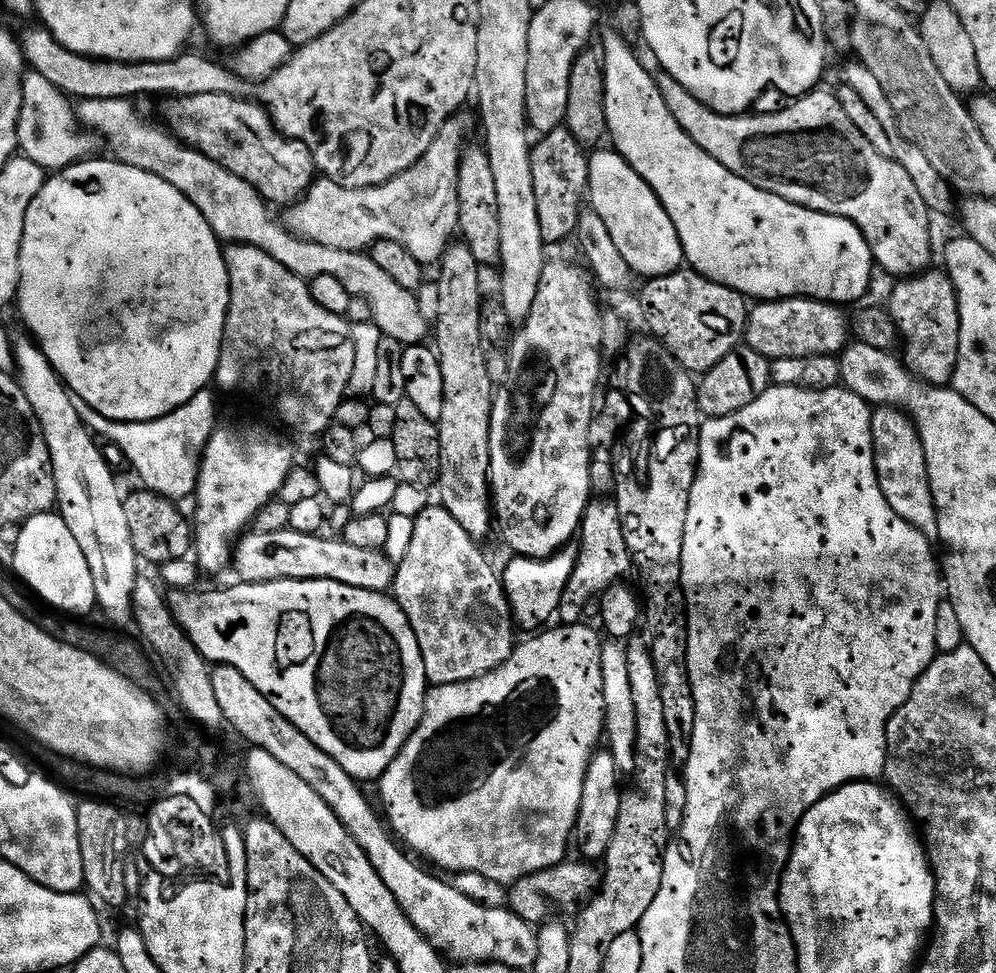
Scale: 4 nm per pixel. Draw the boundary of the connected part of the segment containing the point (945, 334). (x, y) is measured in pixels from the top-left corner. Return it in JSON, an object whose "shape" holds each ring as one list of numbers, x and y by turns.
{"shape":[[925,270,919,276,910,276,899,281,900,284,888,296,886,309,896,323,899,339,902,341,902,359,905,368,925,384,948,386,955,374,955,364,959,352,959,304,952,280,944,270,932,272]]}

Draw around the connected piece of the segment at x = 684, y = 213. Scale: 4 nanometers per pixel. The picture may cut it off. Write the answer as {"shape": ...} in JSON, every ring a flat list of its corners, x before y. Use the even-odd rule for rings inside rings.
{"shape":[[605,28,602,61,611,147,652,187,666,214,670,214,670,222,674,222,674,230,678,230,682,242,687,267,756,302,811,298,845,306,851,300,862,299,872,284,874,261,858,226,846,218,815,212,786,198,778,198,778,194,770,194,738,178,738,174,730,174,722,162,714,162,714,158,674,122,674,114,670,114,666,102,662,102,655,75,640,65,637,49,628,45,615,28]]}

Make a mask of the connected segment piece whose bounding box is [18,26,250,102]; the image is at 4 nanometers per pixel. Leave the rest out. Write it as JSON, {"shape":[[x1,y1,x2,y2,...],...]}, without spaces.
{"shape":[[43,26,28,28,19,33,20,49,24,51,25,65,42,74,50,86,58,86,73,101,82,100,132,100,136,96,193,96,194,94,226,94,243,97,250,85,236,75,231,67,215,64,208,56,199,56,191,50,166,62,119,64,113,60,92,60,82,54,66,50]]}

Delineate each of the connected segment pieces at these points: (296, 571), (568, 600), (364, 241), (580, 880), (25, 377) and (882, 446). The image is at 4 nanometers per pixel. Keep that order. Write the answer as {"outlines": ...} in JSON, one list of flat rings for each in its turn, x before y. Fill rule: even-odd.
{"outlines":[[[293,528,275,534,245,531,234,545,234,569,246,584,265,584,275,580,333,580,362,590,387,593,396,582,396,565,378,550,362,550,350,546,342,538,325,534,302,534],[336,539,336,540,331,540]],[[589,503,584,511,584,521,580,524,578,533,579,552,574,572,566,584,565,592,558,613,558,620,561,625,579,624,583,614,583,607,595,595,605,592,611,584,619,584,625,579,628,571,633,571,633,554,626,546,623,537,620,511,616,509,615,503,596,504]],[[457,114,449,118,446,126,438,134,438,138,418,158,418,162,410,170,390,178,390,182,379,184,373,188,347,188,338,186,338,182,323,178,313,179,307,193,295,204,283,209,282,223,288,231,293,232,299,240,309,240,318,246,330,246,334,250,347,252,364,252,371,249,377,240,398,242,398,246,406,246,414,258,425,266,435,265,449,244,457,235,460,219,458,218,458,170,460,155,464,153,468,135,474,128,474,120,465,114]],[[565,860,554,867,516,880,507,891,509,894,506,904,509,911,533,926,545,923,547,918,553,915,551,913,556,910,562,914,569,914,569,916,575,915,580,908,589,903,597,889,600,888,602,879,601,869,597,865,585,860,577,861]],[[23,335,12,340,14,368,18,373,21,390,26,394,30,406,34,406,34,414,42,426,46,446,50,450,50,462,56,483,58,514,66,522,66,526,70,526,70,534,74,534,78,546,82,546,82,554,86,554,86,563,90,565,90,575,94,577,94,594,99,611,104,611,109,625,124,626,120,624,129,623,132,620,132,599,138,575,138,569,136,569,138,557,134,550,134,542,130,542,130,526,126,522,124,496,119,486,116,485,116,476,112,473,111,466,104,461,99,446,95,444,97,441,93,433,84,425,82,418,78,418,78,410,74,410,70,402,70,392,64,381,52,368,46,354,31,335]],[[877,407,872,413,872,449,880,493,890,504,890,510,894,510,898,518,910,522,910,526,914,526,925,536,938,537,938,518,932,487,928,481,926,454,922,450,916,425,897,409]]]}

